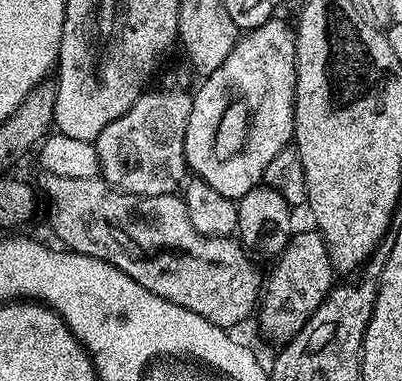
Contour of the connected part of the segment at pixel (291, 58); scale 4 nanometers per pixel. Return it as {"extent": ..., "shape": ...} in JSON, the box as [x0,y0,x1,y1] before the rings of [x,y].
{"extent":[185,18,297,202],"shape":[[[274,18],[263,22],[263,26],[258,28],[250,28],[244,34],[241,34],[235,42],[234,49],[231,54],[227,55],[223,64],[210,76],[204,77],[200,81],[201,89],[192,93],[193,105],[191,106],[191,114],[187,122],[187,134],[185,135],[185,163],[188,171],[192,173],[198,180],[202,180],[211,186],[215,191],[225,199],[234,202],[240,200],[243,194],[247,194],[247,190],[258,187],[265,179],[265,171],[271,163],[271,158],[275,158],[275,154],[279,154],[279,150],[290,147],[293,139],[293,99],[295,98],[295,78],[297,77],[297,37],[294,29],[289,28],[280,18]]]}

